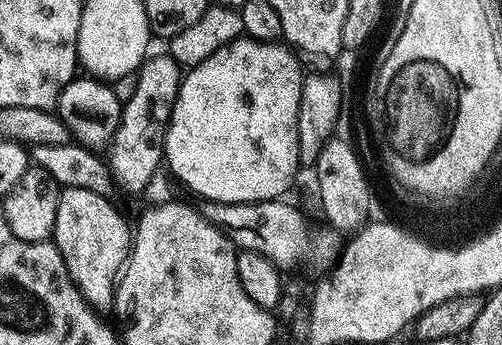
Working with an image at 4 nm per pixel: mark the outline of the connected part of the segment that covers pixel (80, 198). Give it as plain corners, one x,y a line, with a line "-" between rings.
84,187
63,188
58,194
52,244
60,251
78,289
91,303
109,302
114,296
122,262
132,240
131,230
110,210
103,194

